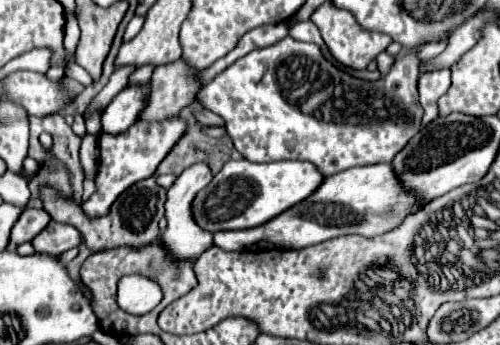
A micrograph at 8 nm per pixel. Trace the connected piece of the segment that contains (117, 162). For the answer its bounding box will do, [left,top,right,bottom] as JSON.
[82,118,184,218]

